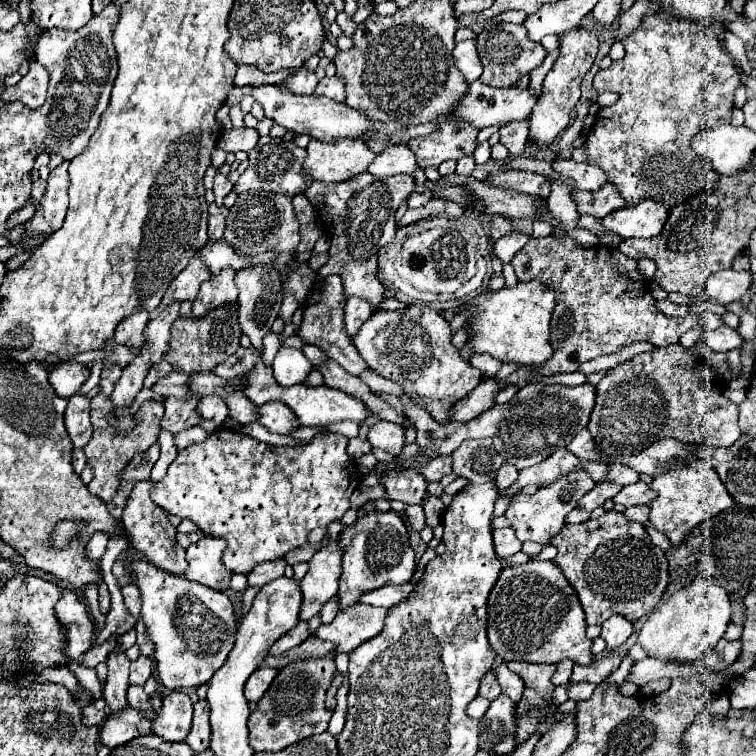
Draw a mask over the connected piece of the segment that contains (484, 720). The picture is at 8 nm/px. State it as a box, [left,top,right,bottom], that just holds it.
[479,695,515,755]

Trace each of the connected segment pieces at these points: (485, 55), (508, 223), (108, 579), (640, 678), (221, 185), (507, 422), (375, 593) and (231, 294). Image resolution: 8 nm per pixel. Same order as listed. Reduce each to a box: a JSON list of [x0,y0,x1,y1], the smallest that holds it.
[[475,23,547,87],[489,213,513,239],[97,573,135,645],[627,657,691,687],[213,173,233,205],[400,383,595,469],[359,583,413,607],[193,267,237,315]]

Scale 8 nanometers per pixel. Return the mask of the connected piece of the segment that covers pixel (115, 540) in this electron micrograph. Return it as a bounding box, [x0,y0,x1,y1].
[101,535,129,571]

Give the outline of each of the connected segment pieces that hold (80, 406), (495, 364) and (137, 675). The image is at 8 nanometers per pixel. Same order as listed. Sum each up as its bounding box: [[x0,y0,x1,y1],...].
[[65,395,93,449],[469,353,501,377],[129,655,153,685]]

